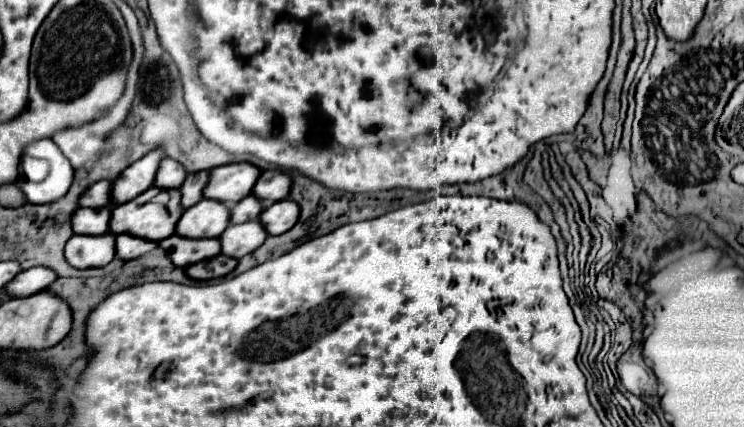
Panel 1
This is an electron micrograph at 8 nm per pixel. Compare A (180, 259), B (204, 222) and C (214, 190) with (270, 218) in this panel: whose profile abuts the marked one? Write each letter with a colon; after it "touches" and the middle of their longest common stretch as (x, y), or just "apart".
A: apart
B: apart
C: apart

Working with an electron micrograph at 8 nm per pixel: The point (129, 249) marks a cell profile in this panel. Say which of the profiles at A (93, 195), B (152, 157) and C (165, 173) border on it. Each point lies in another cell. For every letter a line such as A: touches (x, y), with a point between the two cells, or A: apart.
A: apart
B: apart
C: apart

